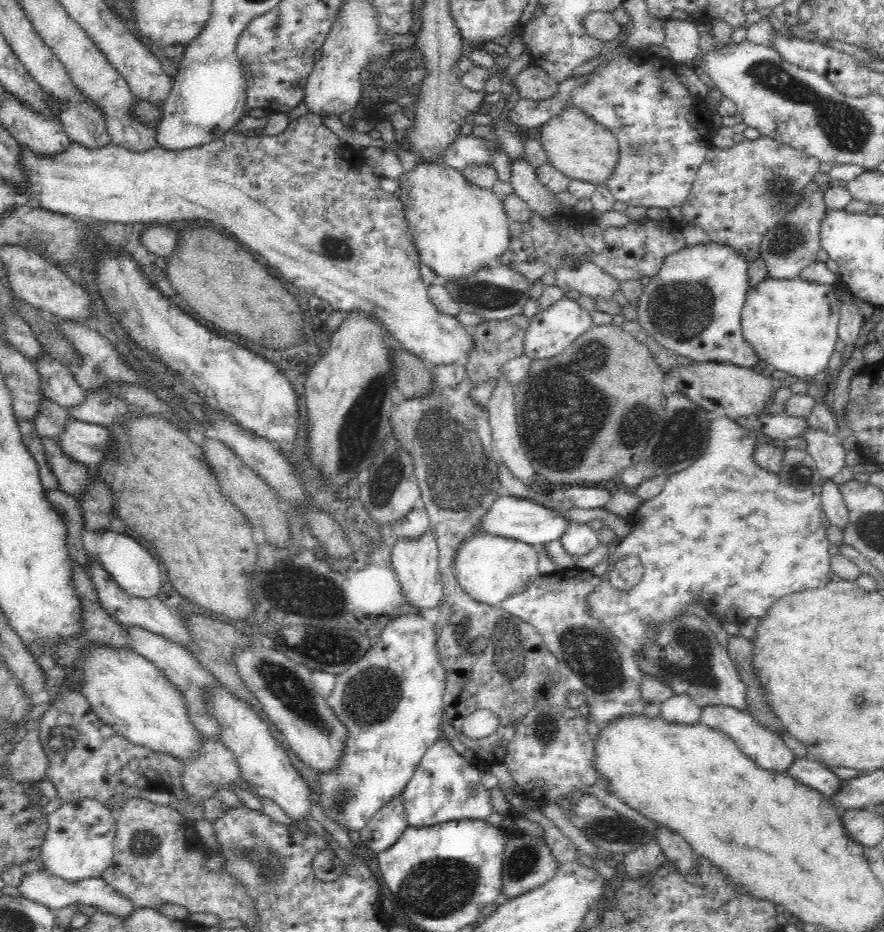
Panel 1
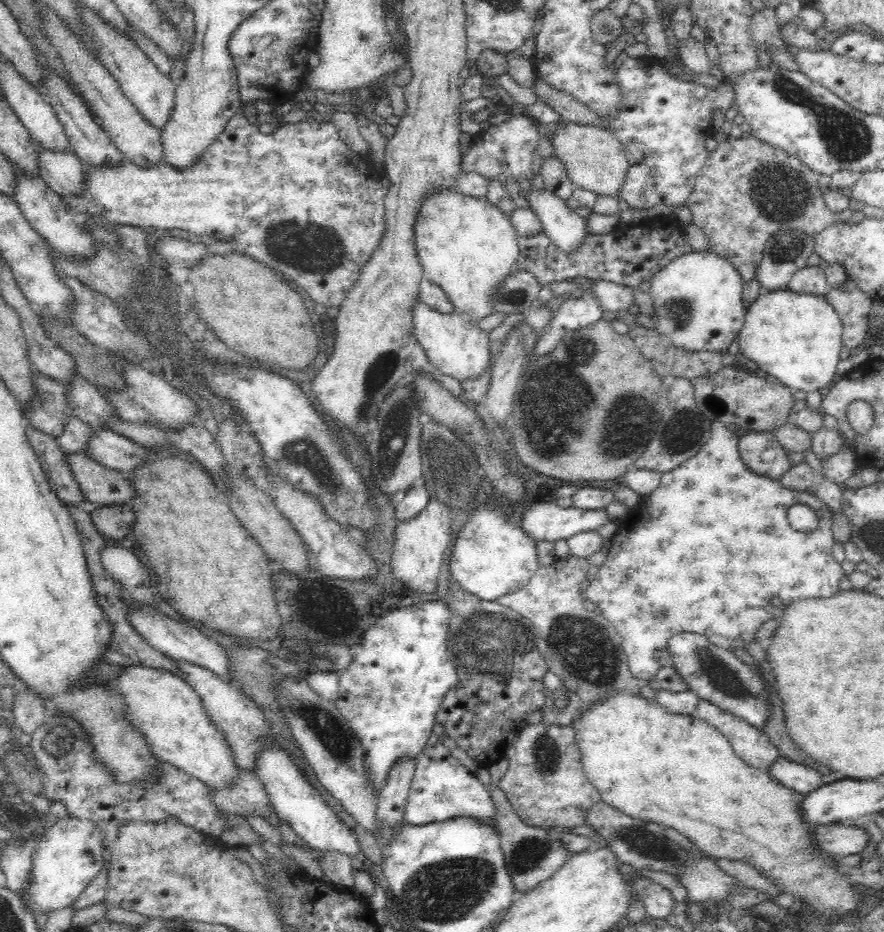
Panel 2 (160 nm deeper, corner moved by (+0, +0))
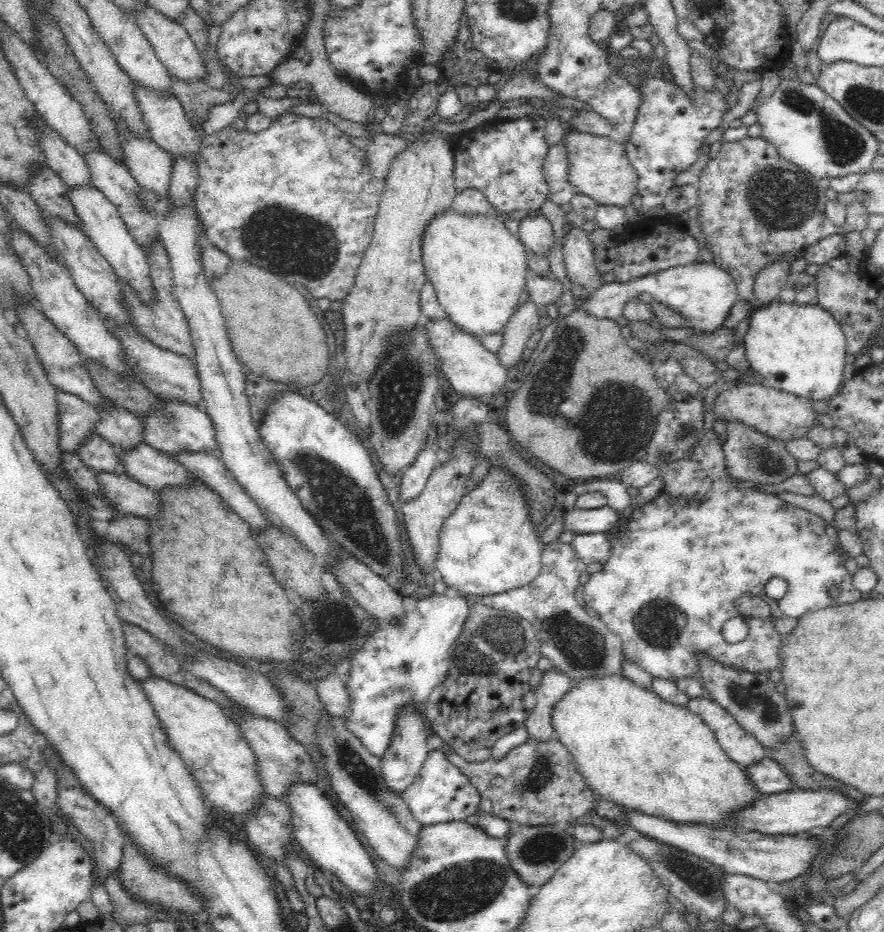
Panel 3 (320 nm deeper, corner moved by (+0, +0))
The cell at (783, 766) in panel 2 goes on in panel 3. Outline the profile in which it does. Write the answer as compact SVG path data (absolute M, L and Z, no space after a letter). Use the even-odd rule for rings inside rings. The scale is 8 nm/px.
M765 756L760 762L744 766L744 771L752 783L752 787L762 795L768 795L782 790L794 788L790 777L782 771L782 767L774 761L772 756Z

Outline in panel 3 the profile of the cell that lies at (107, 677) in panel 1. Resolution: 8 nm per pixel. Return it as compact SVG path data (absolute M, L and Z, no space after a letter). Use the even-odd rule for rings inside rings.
M154 676L139 681L139 685L152 703L170 746L184 759L185 766L196 779L210 806L216 806L222 812L247 817L261 801L265 790L256 756L233 717L212 700L172 684L172 681Z

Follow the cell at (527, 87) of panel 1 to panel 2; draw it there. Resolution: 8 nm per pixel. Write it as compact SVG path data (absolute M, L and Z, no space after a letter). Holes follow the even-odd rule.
M537 79L533 91L538 95L540 101L544 101L558 113L561 122L581 126L602 126L602 120L590 108L581 104L576 98L560 90L555 90L546 82Z

